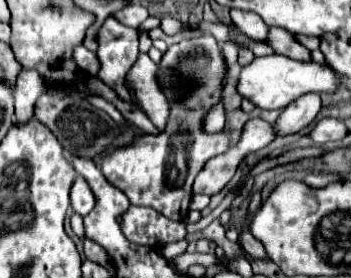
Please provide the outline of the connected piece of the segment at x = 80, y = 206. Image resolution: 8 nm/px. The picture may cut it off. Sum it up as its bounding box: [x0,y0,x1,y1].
[70,175,96,217]

